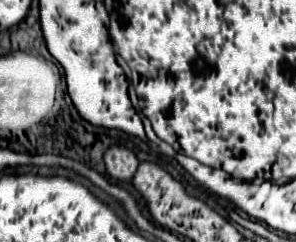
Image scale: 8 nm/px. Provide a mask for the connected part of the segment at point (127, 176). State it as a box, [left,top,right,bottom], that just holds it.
[104,145,138,181]

